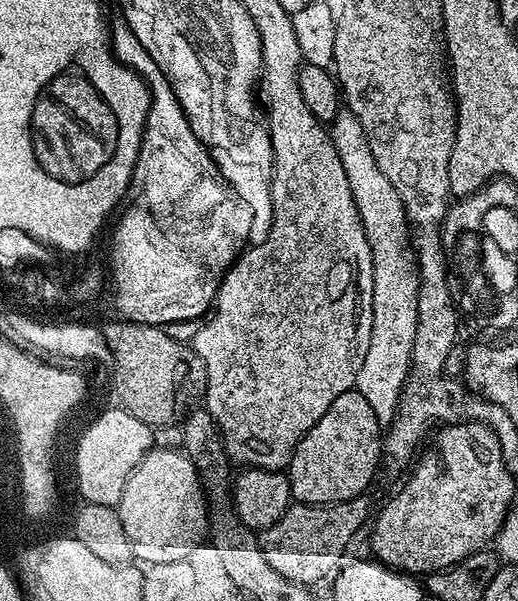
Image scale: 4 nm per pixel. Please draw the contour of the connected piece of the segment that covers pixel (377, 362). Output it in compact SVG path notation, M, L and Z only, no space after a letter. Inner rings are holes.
M341 109L328 128L328 133L335 145L335 153L343 163L343 173L347 173L347 185L351 189L351 197L355 197L355 209L367 233L373 258L371 345L367 345L367 357L363 357L363 369L359 369L355 389L366 399L367 405L375 409L377 420L388 425L397 416L401 392L405 389L413 365L411 349L415 345L417 324L417 268L407 246L403 201L395 185L391 185L391 181L379 173L379 165L375 165L375 156L371 153L371 145L367 145L363 125L359 125L359 121L347 109Z

